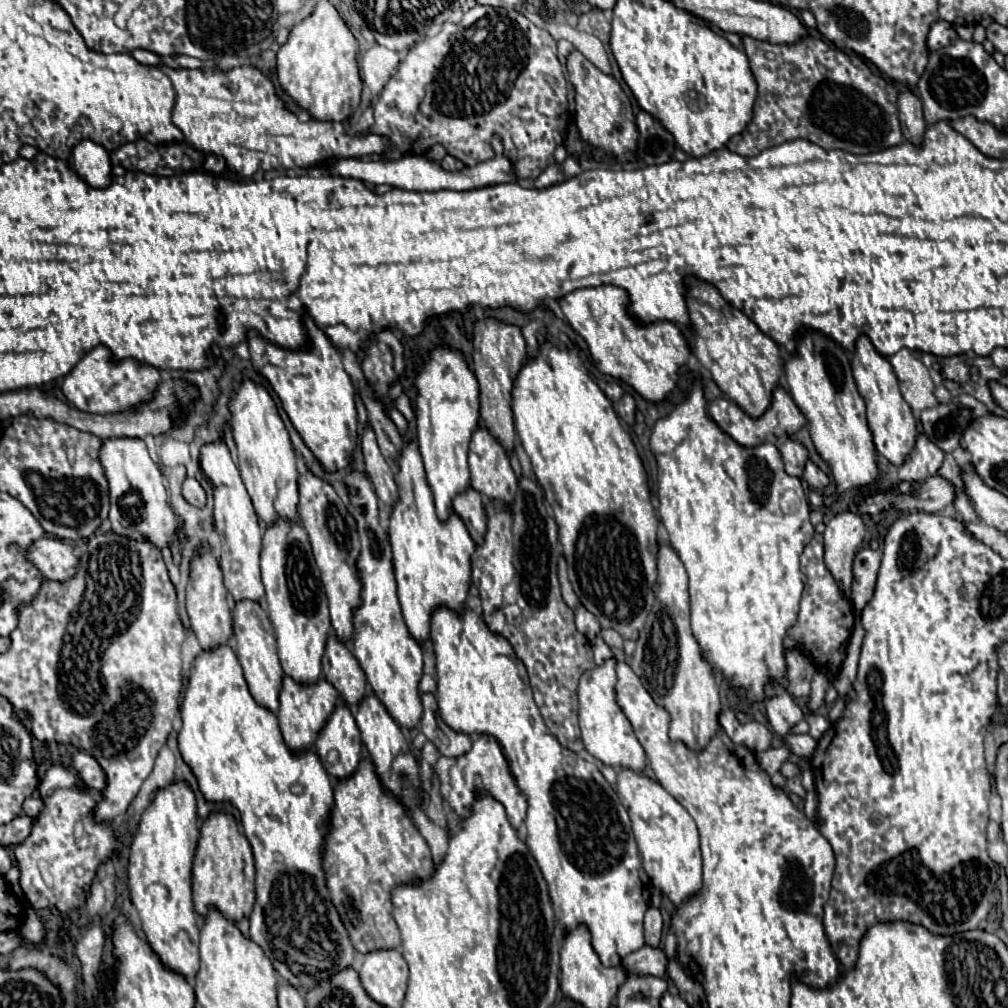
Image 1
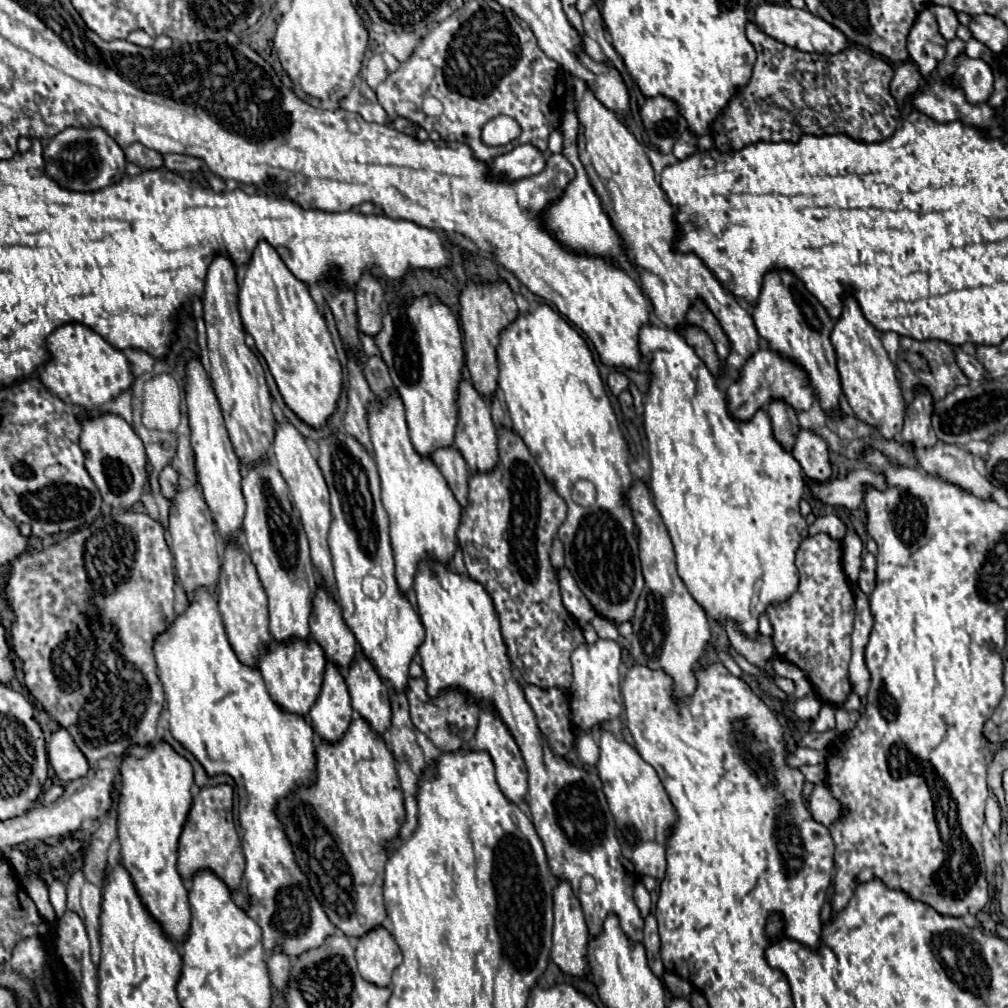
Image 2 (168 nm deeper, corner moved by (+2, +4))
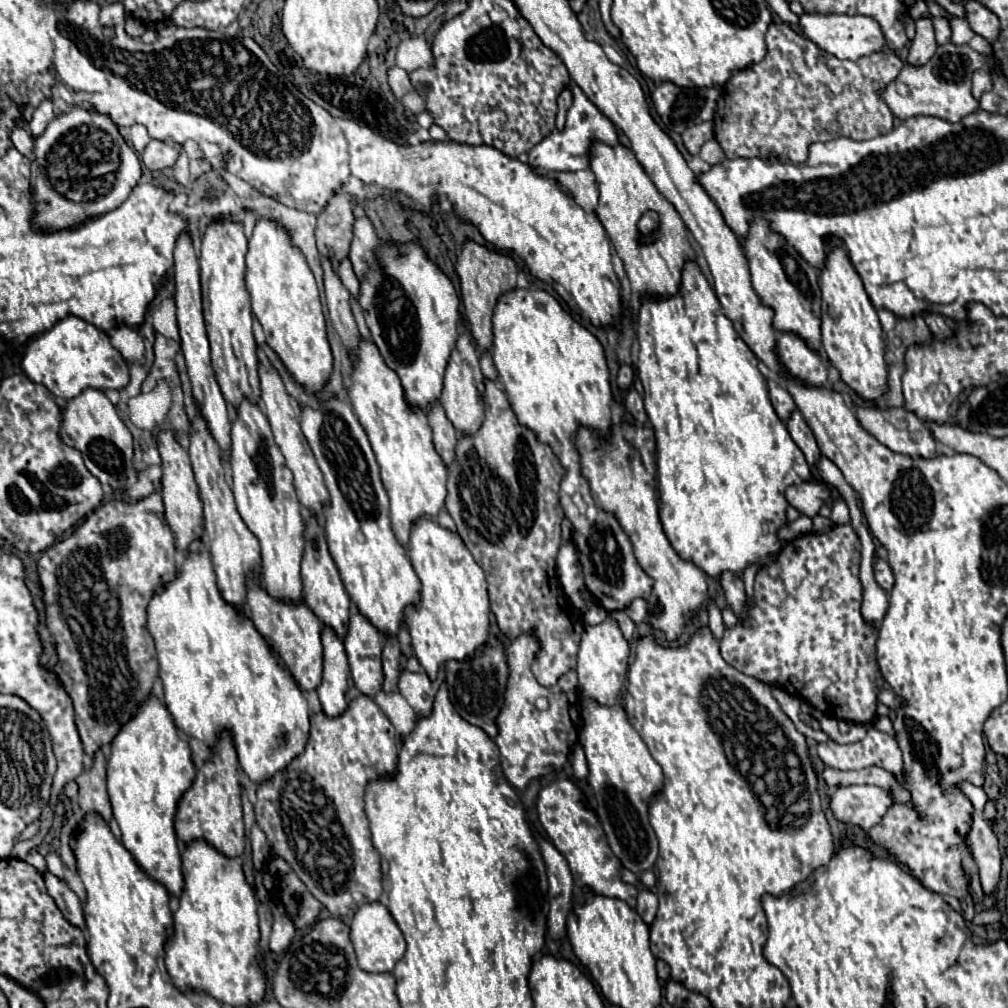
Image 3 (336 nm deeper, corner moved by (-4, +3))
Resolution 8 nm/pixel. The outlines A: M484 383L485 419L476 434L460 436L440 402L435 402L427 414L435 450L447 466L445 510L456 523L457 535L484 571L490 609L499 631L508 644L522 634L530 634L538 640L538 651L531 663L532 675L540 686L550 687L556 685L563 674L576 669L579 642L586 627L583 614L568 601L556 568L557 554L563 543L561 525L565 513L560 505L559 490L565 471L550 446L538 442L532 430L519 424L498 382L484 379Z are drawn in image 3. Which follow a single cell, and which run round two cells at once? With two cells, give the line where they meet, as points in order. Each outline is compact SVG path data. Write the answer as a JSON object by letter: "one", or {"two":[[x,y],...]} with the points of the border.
{"A":{"two":[[460,436],[455,446],[454,459],[449,464],[449,467]]}}

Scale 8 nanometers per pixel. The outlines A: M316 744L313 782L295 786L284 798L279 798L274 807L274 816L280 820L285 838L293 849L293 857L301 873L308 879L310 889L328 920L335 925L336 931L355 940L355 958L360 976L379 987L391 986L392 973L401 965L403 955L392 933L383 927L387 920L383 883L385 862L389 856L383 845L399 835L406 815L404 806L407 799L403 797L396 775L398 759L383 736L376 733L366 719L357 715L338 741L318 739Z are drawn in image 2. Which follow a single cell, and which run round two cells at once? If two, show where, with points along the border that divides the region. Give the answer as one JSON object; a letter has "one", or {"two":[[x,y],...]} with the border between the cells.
{"A":{"two":[[382,925],[374,926],[354,939]]}}

